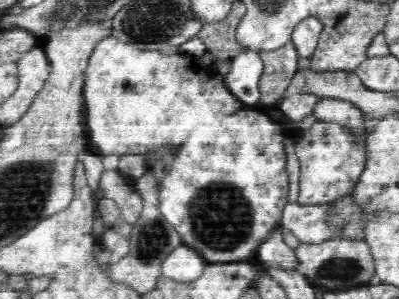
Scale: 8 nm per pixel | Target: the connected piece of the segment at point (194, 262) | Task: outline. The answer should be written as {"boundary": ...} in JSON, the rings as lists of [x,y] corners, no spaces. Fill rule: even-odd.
{"boundary":[[[182,244],[167,256],[161,265],[161,276],[181,283],[195,281],[209,265],[193,247]]]}

